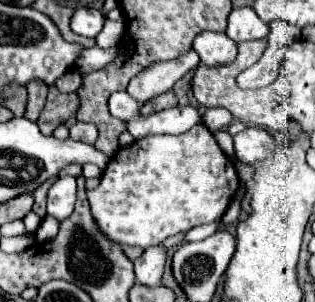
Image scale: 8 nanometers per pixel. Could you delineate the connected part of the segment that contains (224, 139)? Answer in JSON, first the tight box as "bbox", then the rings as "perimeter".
{"bbox":[212,130,236,160],"perimeter":[[[214,130],[212,134],[214,134],[216,142],[220,144],[220,148],[226,152],[226,156],[230,156],[232,160],[236,160],[236,156],[234,156],[234,148],[232,148],[232,136],[230,136],[226,130]]]}

